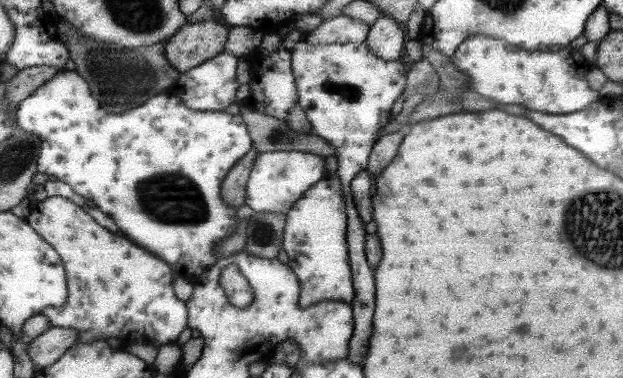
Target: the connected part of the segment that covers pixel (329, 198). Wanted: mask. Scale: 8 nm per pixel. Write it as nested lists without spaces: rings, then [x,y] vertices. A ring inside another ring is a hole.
[[[334,174],[329,175],[329,179],[317,181],[316,185],[309,189],[288,211],[286,219],[283,248],[289,257],[289,266],[300,280],[300,306],[307,308],[317,301],[331,299],[342,300],[351,305],[355,288],[353,288],[351,279],[351,262],[347,243],[347,213],[345,213],[345,195],[341,189],[341,179]]]

